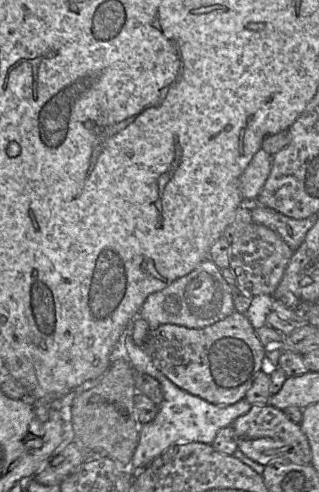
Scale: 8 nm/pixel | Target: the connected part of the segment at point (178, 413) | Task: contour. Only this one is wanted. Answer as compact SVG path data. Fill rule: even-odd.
M130 329L125 339L125 348L134 371L155 378L160 383L163 394L155 418L147 424L139 425L138 444L131 460L134 476L173 445L190 442L211 444L220 429L232 425L238 417L246 414L252 407L252 404L244 398L232 405L217 406L180 389L154 366L143 347L134 343Z

